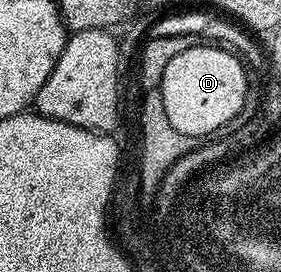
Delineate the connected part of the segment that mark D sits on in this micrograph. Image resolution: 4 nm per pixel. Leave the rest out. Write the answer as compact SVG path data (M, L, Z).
M201 44L180 52L170 60L162 76L159 92L170 124L174 124L174 128L186 136L204 140L208 134L238 116L249 89L250 78L245 63L219 45Z

